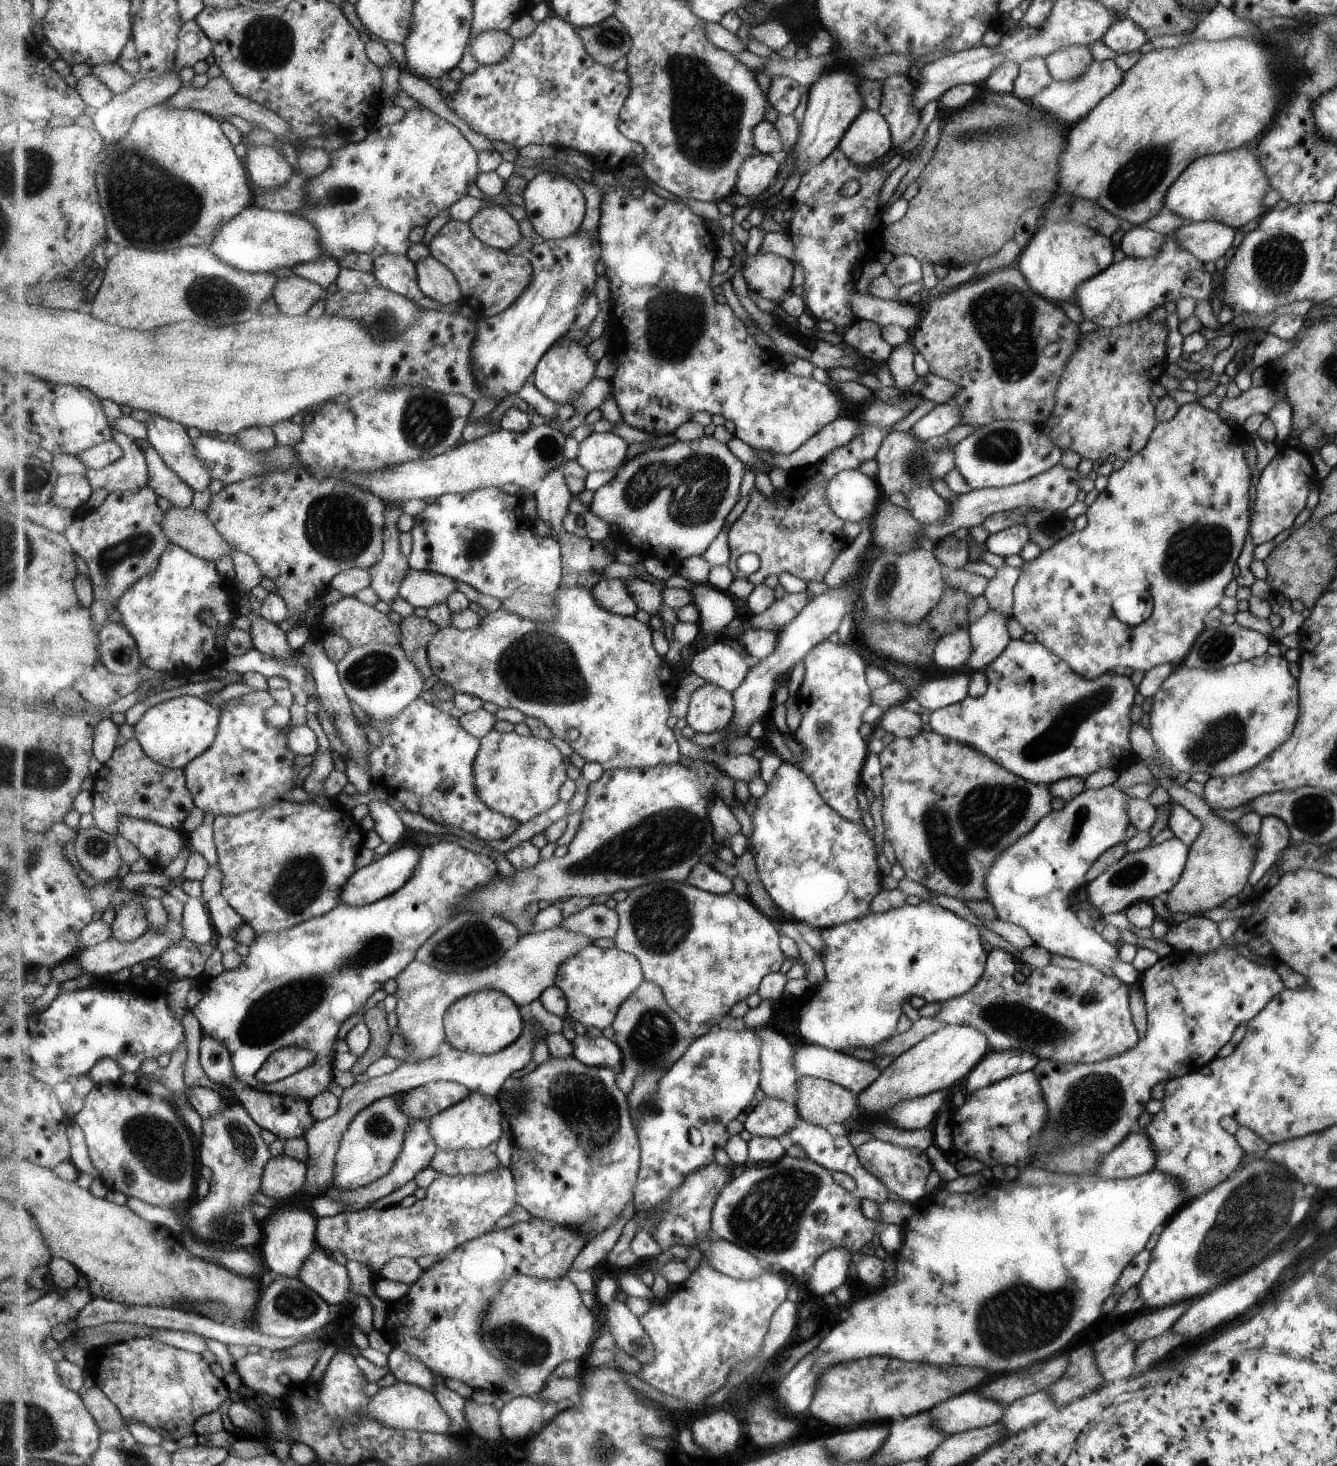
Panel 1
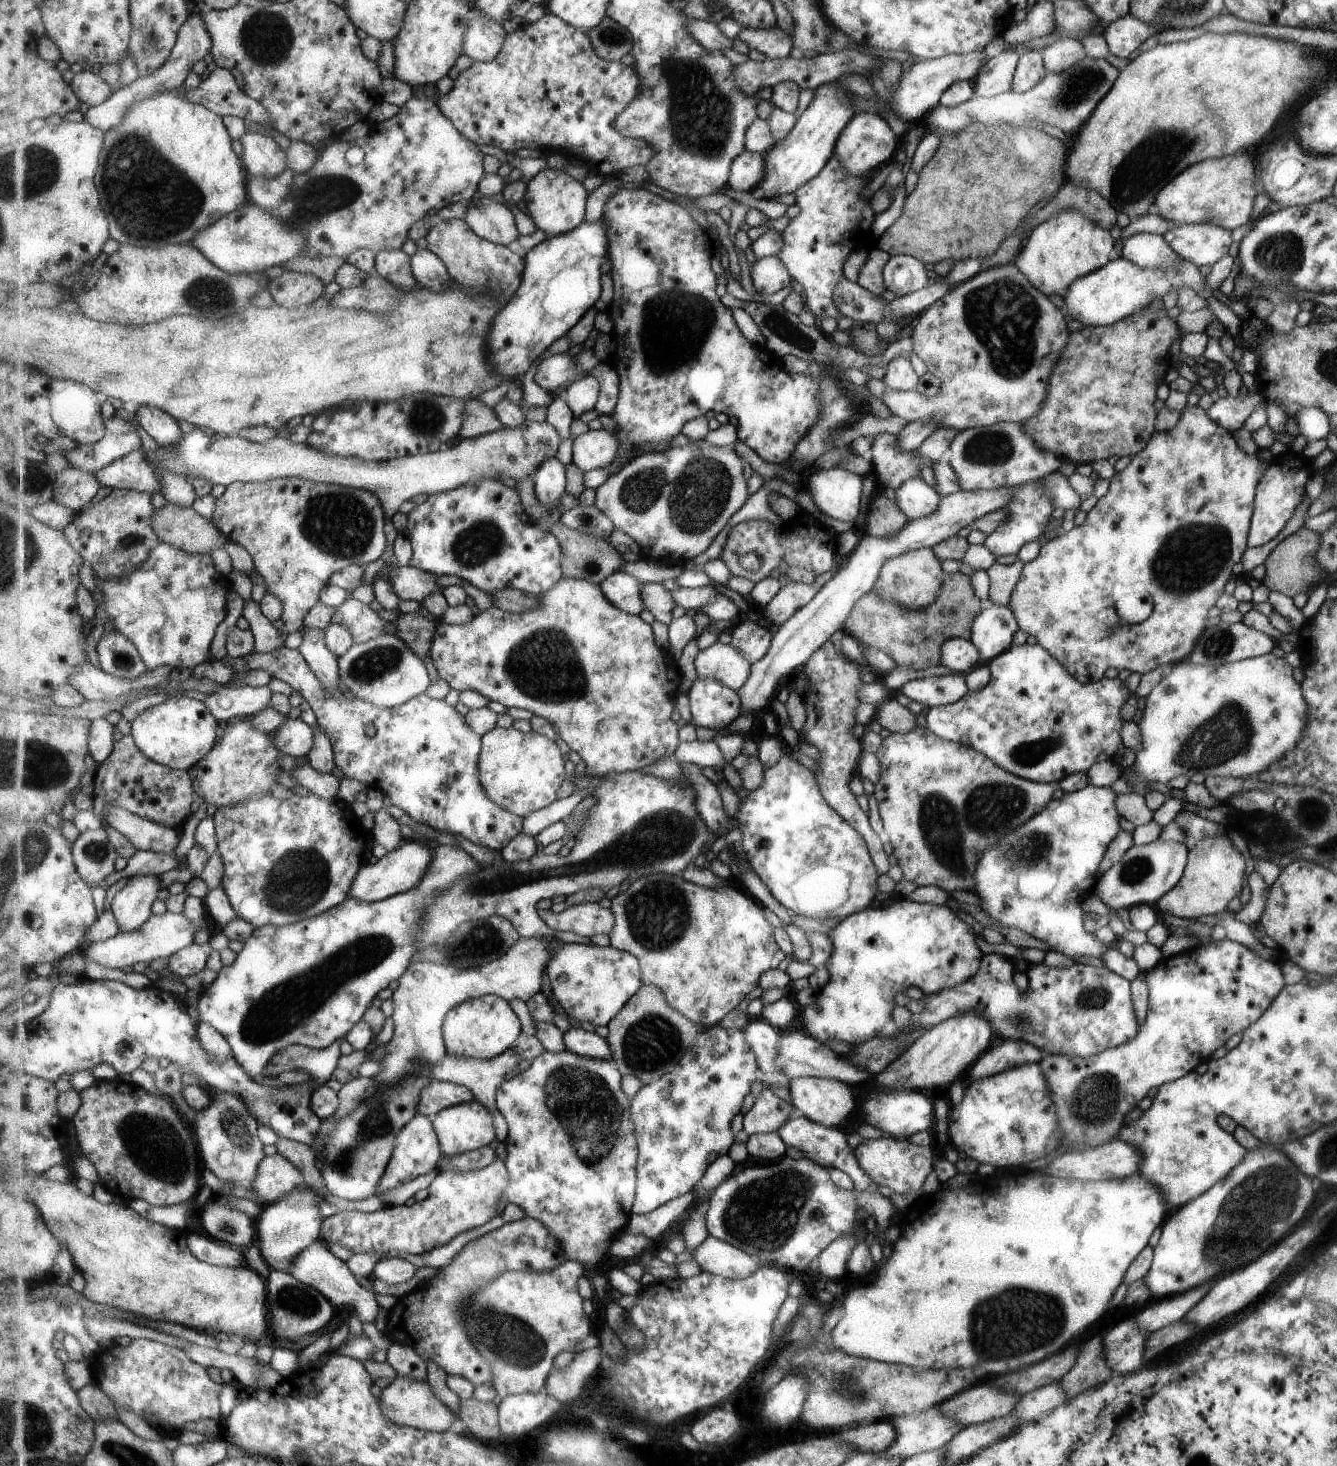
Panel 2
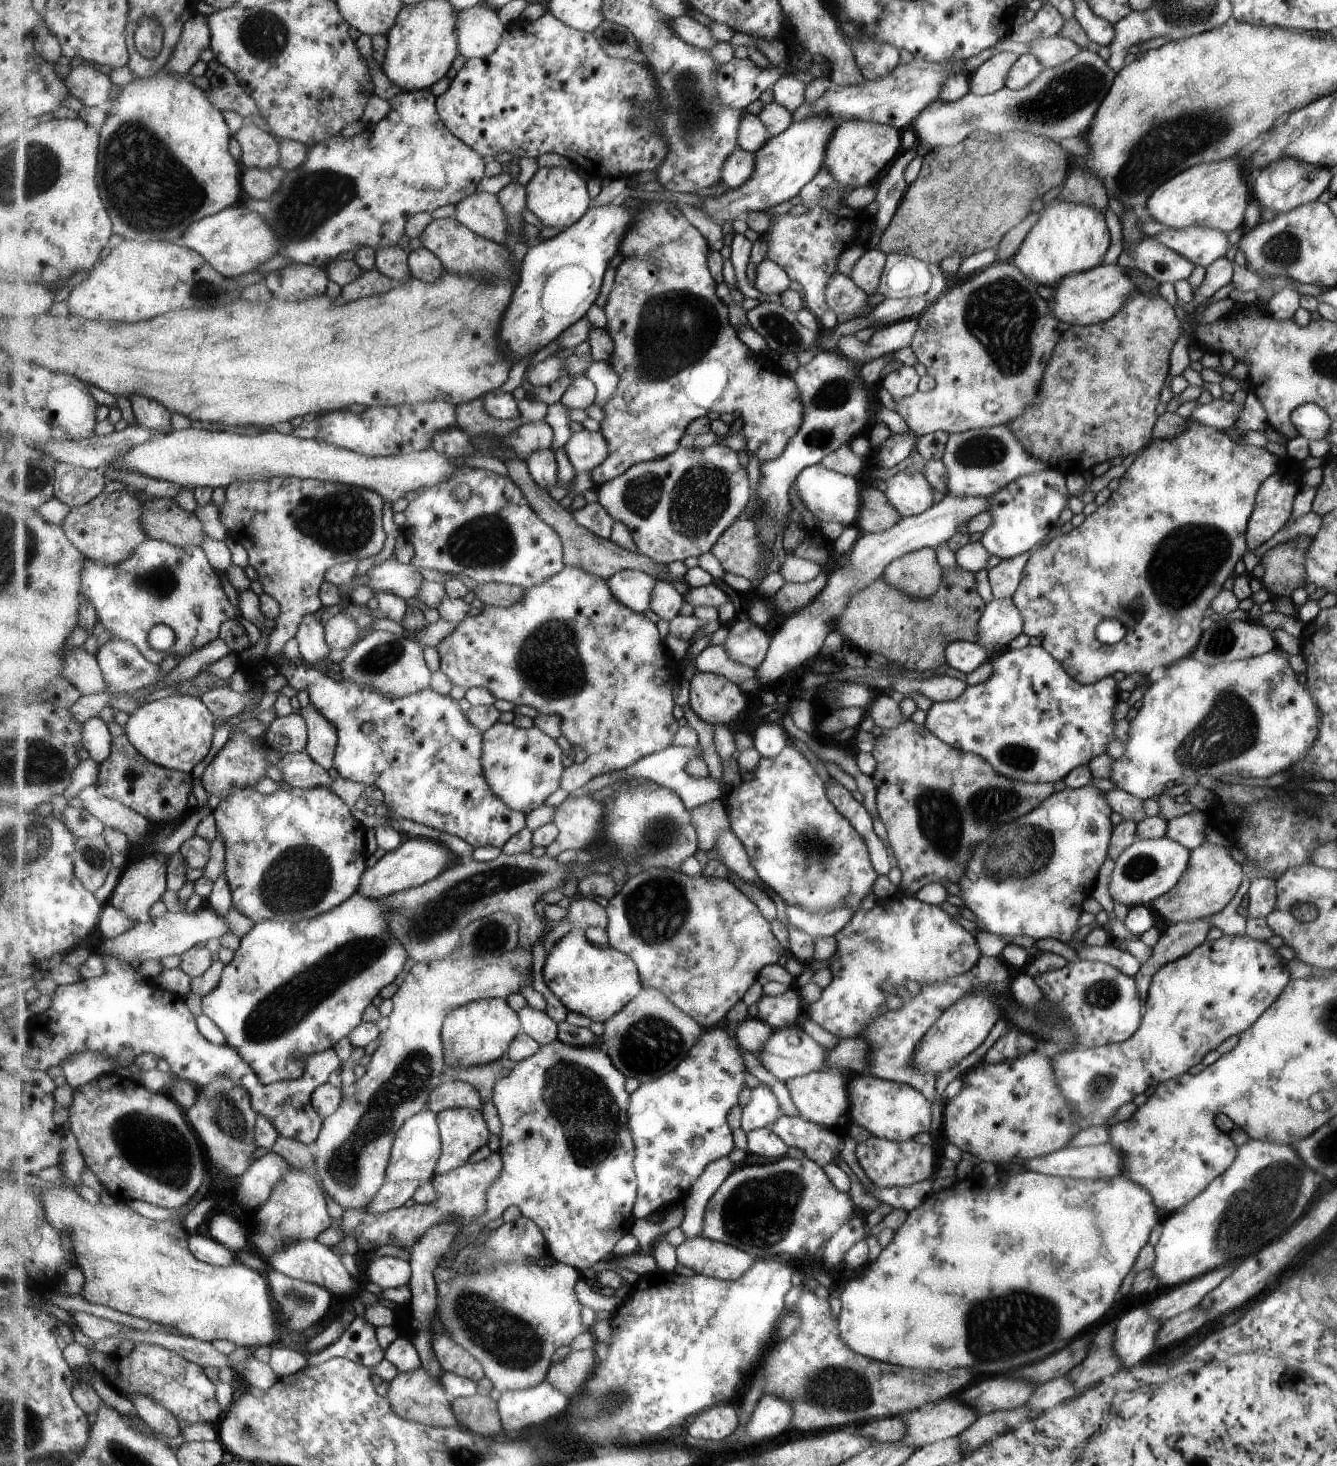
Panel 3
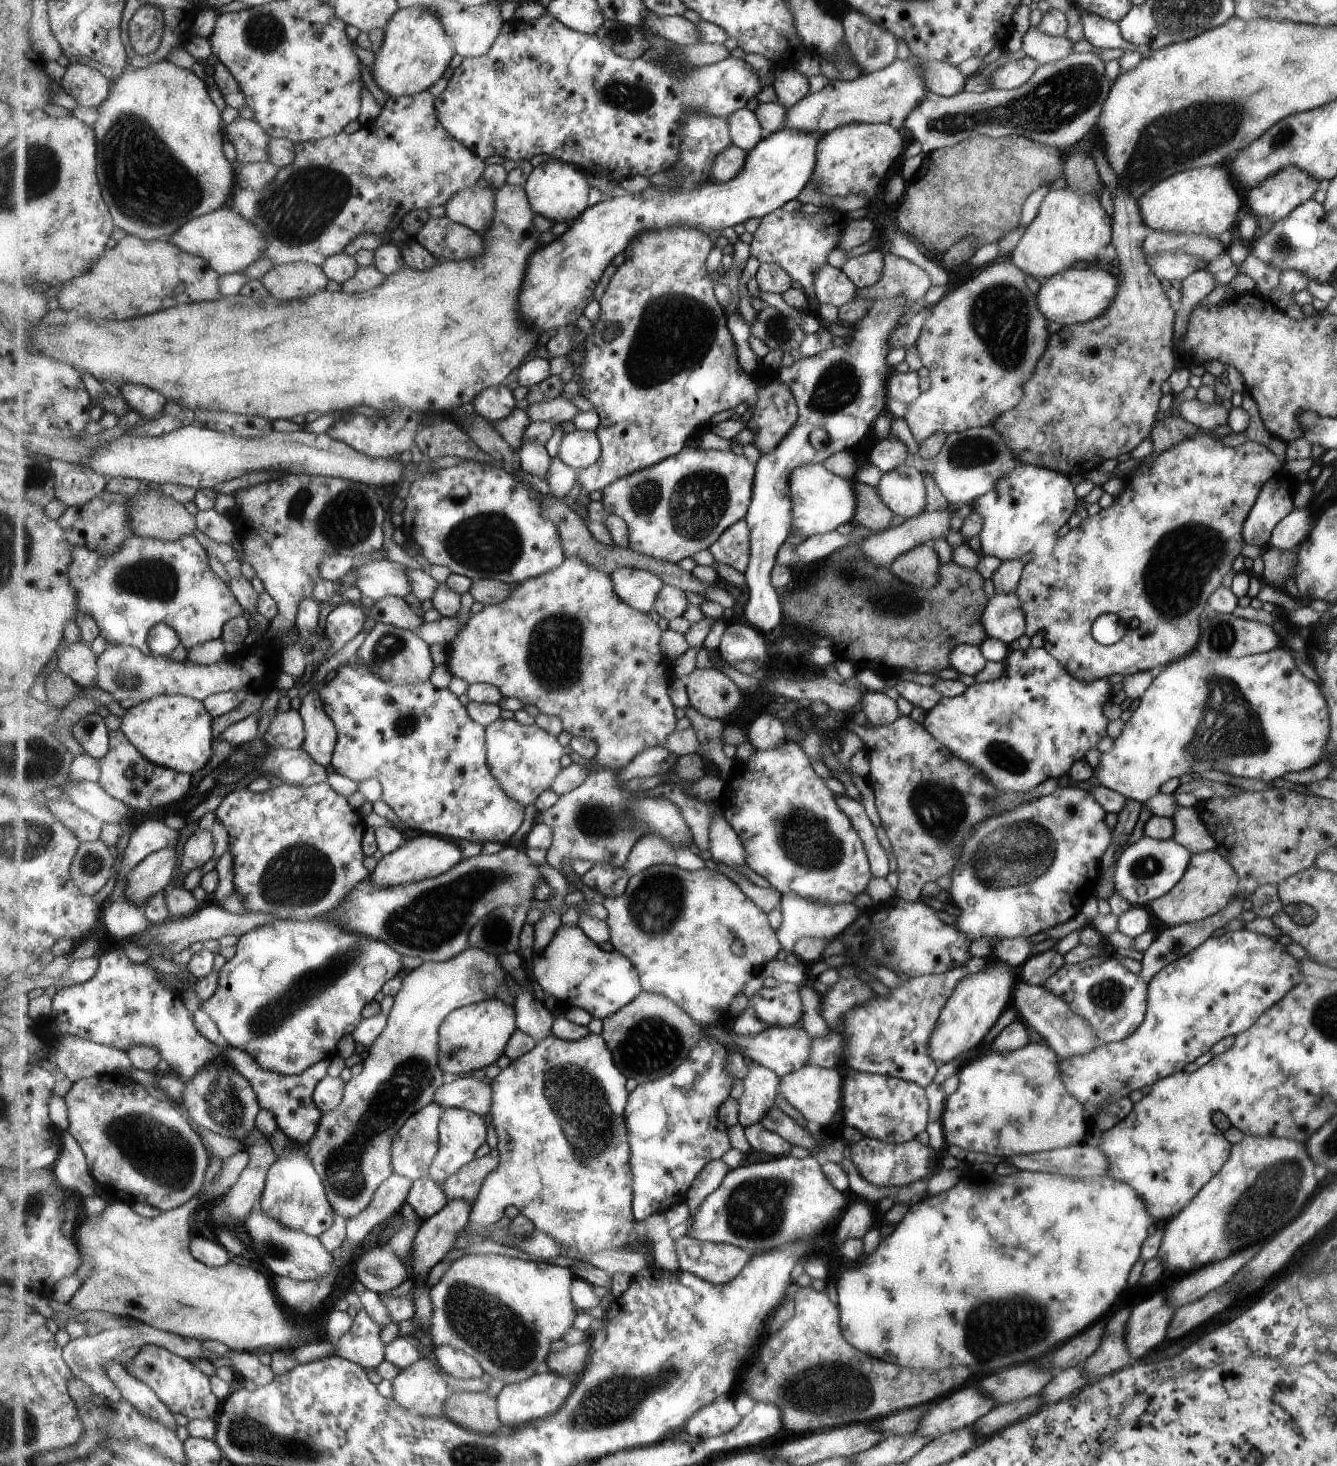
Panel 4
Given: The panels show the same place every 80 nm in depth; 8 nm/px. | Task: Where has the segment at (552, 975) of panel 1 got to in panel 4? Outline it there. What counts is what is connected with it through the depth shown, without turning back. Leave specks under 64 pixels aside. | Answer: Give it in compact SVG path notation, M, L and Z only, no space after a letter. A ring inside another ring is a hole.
M467 948L462 953L459 953L457 956L446 961L423 961L418 967L415 967L403 978L403 986L401 987L399 994L394 997L394 1004L389 1012L388 1023L385 1030L383 1030L377 1040L374 1040L372 1046L366 1049L366 1054L364 1055L365 1062L363 1062L363 1070L361 1074L357 1075L354 1079L351 1079L345 1085L344 1099L335 1110L322 1112L323 1118L319 1123L318 1131L310 1140L309 1144L307 1144L308 1155L314 1162L315 1168L322 1176L323 1182L326 1184L327 1194L330 1197L331 1205L334 1206L336 1214L345 1218L346 1222L350 1218L360 1215L361 1212L371 1204L374 1194L377 1192L379 1186L381 1186L381 1184L394 1173L392 1148L394 1146L394 1140L398 1136L398 1132L402 1130L403 1125L411 1118L411 1116L434 1101L435 1093L445 1084L444 1070L440 1067L439 1062L440 1028L442 1027L443 1022L445 1022L445 1019L451 1012L462 1006L497 997L500 993L499 990L505 985L505 982L507 982L505 979L506 977L510 976L502 969L498 956L492 955L484 950ZM488 976L495 977L495 982L493 984L483 984L484 980L481 978Z

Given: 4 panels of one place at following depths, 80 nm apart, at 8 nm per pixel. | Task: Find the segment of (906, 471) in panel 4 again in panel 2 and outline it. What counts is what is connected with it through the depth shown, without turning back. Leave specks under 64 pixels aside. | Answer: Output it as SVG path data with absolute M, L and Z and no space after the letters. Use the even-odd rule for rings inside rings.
M919 477L907 479L895 490L895 504L902 509L909 521L922 519L935 512L940 500L935 489Z

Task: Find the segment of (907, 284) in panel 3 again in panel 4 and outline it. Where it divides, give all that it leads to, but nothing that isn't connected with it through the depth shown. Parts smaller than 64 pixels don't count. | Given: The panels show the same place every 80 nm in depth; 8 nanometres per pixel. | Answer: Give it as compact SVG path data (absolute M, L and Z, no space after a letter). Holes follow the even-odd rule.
M887 252L884 253L883 262L879 280L870 287L857 289L856 299L903 297L907 301L914 301L922 298L931 285L925 270L903 257Z

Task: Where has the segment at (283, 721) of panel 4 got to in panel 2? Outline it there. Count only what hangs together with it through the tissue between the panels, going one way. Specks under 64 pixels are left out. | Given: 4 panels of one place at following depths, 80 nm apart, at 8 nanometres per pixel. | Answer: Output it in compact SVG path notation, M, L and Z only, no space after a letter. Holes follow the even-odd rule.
M299 718L287 719L283 726L274 733L274 741L283 754L294 757L306 757L315 746L316 732Z

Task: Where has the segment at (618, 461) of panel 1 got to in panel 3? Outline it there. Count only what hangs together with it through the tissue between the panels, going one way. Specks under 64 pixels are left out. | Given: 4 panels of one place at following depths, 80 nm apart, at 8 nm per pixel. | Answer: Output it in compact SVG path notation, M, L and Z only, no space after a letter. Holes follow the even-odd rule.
M583 429L572 434L572 439L564 446L573 466L579 473L592 471L610 455L610 442L598 431Z

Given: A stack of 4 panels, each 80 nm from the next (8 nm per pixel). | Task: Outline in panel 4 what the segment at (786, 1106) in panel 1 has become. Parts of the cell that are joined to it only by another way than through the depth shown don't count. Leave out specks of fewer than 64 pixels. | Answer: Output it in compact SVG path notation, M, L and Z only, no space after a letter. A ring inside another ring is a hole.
M757 1062L748 1069L749 1076L743 1080L743 1094L737 1101L739 1124L745 1128L762 1122L766 1113L776 1105L775 1096L782 1080L774 1070Z

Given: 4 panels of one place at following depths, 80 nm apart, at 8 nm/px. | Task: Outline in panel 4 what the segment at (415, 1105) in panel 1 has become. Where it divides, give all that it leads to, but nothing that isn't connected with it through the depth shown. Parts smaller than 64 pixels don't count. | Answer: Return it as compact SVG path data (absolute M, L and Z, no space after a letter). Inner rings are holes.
M463 1075L439 1088L434 1101L445 1108L467 1109L486 1118L493 1106L492 1081Z

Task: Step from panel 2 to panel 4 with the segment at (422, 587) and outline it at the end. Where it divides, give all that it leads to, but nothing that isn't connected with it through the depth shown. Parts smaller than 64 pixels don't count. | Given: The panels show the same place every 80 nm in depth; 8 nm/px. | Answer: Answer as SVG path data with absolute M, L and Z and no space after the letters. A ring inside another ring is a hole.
M385 558L373 561L358 569L356 586L375 602L387 595L405 599L413 593L408 570L405 565Z

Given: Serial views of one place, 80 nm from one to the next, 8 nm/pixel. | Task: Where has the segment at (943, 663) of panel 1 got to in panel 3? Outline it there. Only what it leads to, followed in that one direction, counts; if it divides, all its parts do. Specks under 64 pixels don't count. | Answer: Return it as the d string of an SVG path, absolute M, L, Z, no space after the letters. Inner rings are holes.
M953 641L946 644L944 652L945 663L963 672L969 674L974 671L981 663L989 660L989 656L980 644L971 641Z

